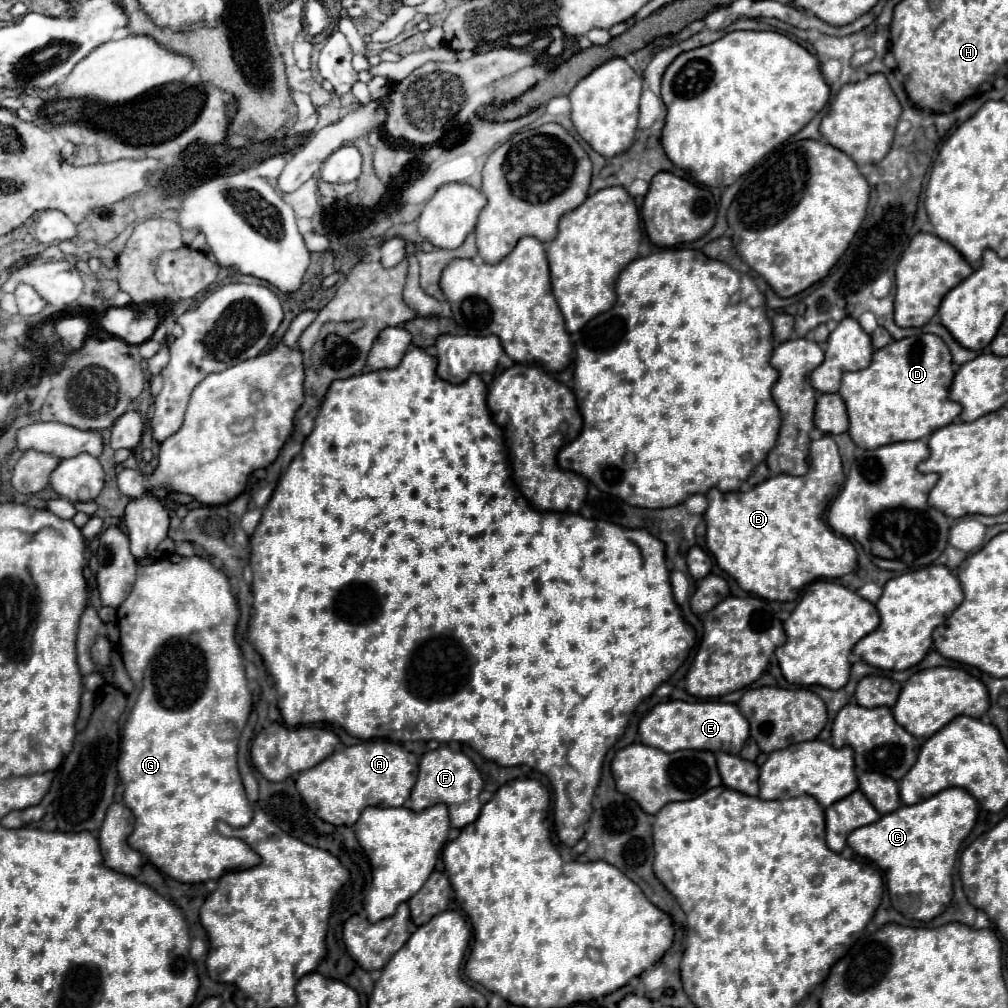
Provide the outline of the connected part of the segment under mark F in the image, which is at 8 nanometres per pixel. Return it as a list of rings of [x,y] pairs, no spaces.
[[[445,746],[425,752],[419,764],[419,776],[417,784],[411,790],[411,802],[409,808],[415,812],[425,810],[427,806],[435,804],[447,804],[449,816],[451,816],[451,826],[453,828],[465,828],[467,824],[475,822],[475,818],[481,812],[481,802],[479,794],[483,790],[483,780],[475,768],[475,764],[461,754],[461,751],[449,750]]]

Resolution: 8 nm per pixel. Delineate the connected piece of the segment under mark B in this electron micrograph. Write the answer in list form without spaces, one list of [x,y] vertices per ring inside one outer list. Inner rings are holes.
[[[823,436],[819,440],[811,442],[809,448],[811,456],[811,468],[805,476],[787,476],[777,474],[761,484],[757,484],[749,492],[719,492],[709,490],[707,500],[709,508],[705,512],[705,544],[707,550],[715,556],[717,566],[727,572],[731,578],[737,580],[739,588],[755,594],[763,600],[779,600],[779,602],[791,602],[799,596],[799,592],[821,578],[839,578],[843,574],[849,574],[857,566],[857,552],[853,544],[847,538],[837,536],[827,524],[825,524],[825,510],[831,500],[831,494],[835,496],[843,484],[843,468],[837,444],[831,436]]]

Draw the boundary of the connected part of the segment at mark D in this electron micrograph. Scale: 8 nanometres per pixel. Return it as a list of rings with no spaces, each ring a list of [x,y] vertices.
[[[935,334],[909,336],[875,350],[873,362],[865,370],[847,372],[843,374],[843,380],[841,380],[839,396],[845,400],[845,406],[847,406],[851,440],[863,450],[873,450],[893,442],[923,440],[937,428],[951,424],[961,412],[961,406],[949,400],[949,386],[953,382],[953,374],[955,372],[953,372],[949,348]]]

